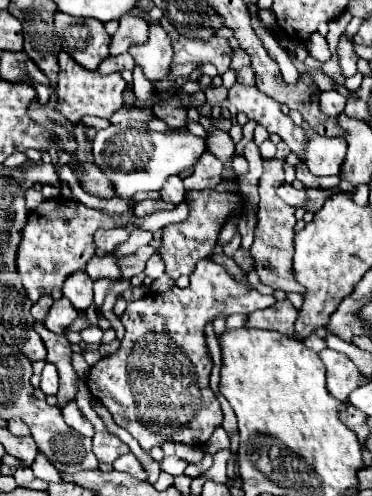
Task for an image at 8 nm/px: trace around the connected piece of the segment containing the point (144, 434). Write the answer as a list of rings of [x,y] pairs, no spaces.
[[[202,259],[189,278],[190,284],[186,289],[172,287],[166,293],[152,293],[138,301],[130,301],[124,315],[120,317],[126,329],[120,349],[114,355],[102,357],[94,367],[90,367],[86,379],[90,393],[112,413],[114,421],[140,443],[146,453],[164,441],[186,443],[192,447],[206,445],[212,431],[222,425],[222,409],[216,395],[208,387],[212,359],[204,341],[204,325],[218,313],[252,313],[256,309],[266,309],[276,301],[270,295],[264,301],[264,295],[234,281],[226,269],[212,259]]]

